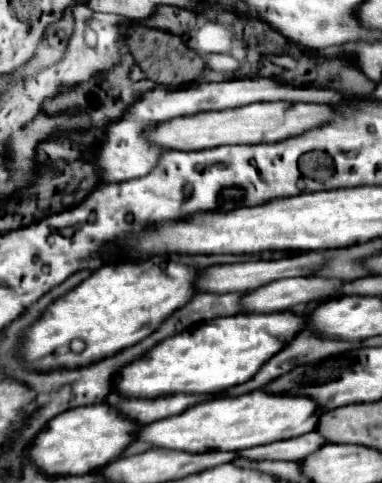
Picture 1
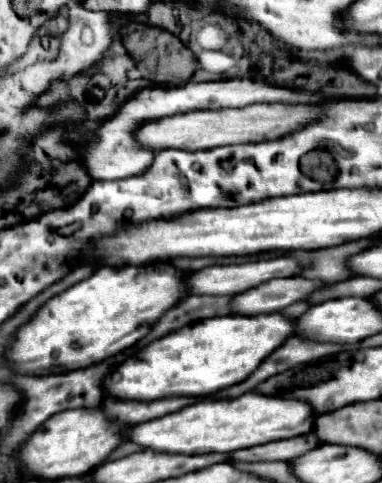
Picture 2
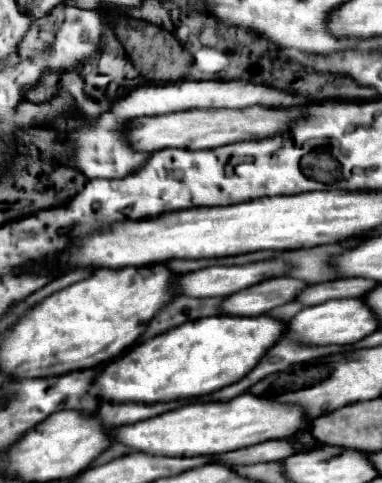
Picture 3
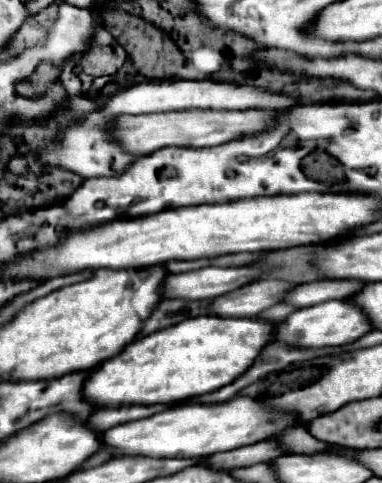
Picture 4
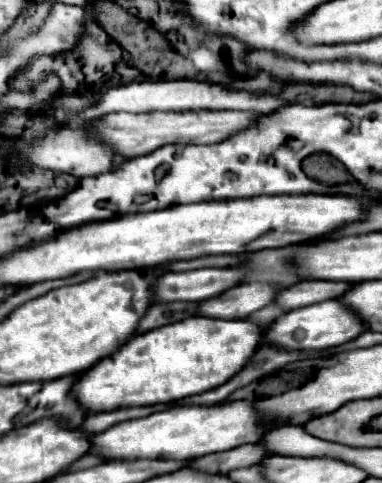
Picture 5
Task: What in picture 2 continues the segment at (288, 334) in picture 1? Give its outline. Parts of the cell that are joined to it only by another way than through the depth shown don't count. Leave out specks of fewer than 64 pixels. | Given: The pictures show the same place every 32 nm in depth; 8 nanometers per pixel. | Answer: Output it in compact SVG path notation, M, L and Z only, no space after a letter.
M258 314L258 316L218 316L208 318L202 322L196 322L194 326L184 326L178 332L172 332L144 350L140 350L130 360L122 362L118 368L114 368L108 378L104 380L106 394L116 396L120 400L160 400L170 396L210 396L216 394L228 386L244 382L260 364L266 360L276 348L284 344L296 330L296 320L288 318L284 314Z

